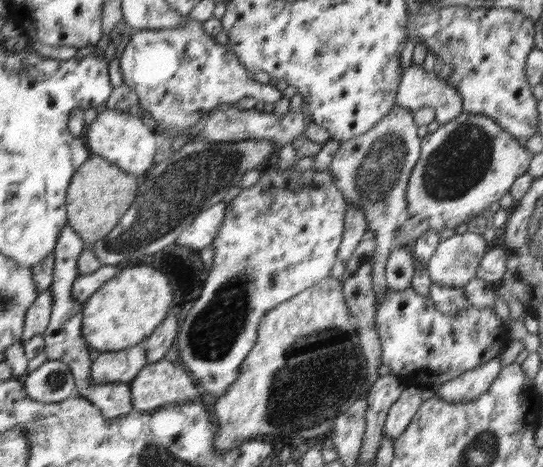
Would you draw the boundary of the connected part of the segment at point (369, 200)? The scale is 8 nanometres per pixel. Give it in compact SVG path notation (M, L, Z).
M395 105L369 131L340 142L329 166L335 188L343 193L347 205L364 209L368 231L375 234L377 249L373 253L371 275L379 303L389 288L386 282L386 263L391 251L396 247L397 229L406 212L407 201L404 193L420 158L421 138L417 135L417 128L413 114L408 109Z

